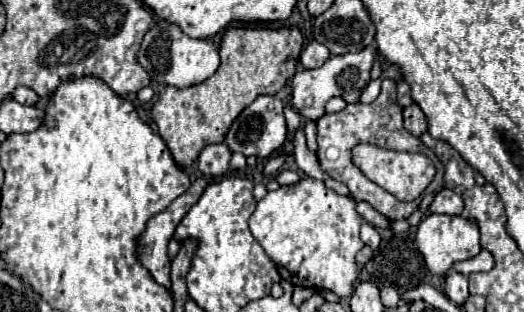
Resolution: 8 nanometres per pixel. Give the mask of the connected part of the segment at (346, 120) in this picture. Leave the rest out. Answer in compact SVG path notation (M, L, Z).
M385 78L381 82L381 94L371 102L371 104L349 104L345 110L335 112L335 114L323 114L317 120L319 126L319 134L317 134L317 158L321 164L321 170L327 172L331 178L347 184L347 188L351 190L355 200L365 200L369 202L377 212L381 212L383 216L387 216L389 220L405 220L421 202L423 196L419 196L417 200L409 202L409 204L393 204L393 194L389 194L387 190L383 190L381 186L373 184L369 178L365 178L361 174L359 168L355 168L353 164L353 148L359 144L373 144L379 148L387 148L387 150L403 150L403 152L421 152L427 158L433 158L433 164L437 166L437 174L435 180L431 182L431 186L425 190L425 194L441 190L443 188L443 164L439 162L439 158L435 156L435 152L431 148L427 148L419 138L415 138L413 134L409 134L403 128L403 108L397 104L397 82L391 78Z

